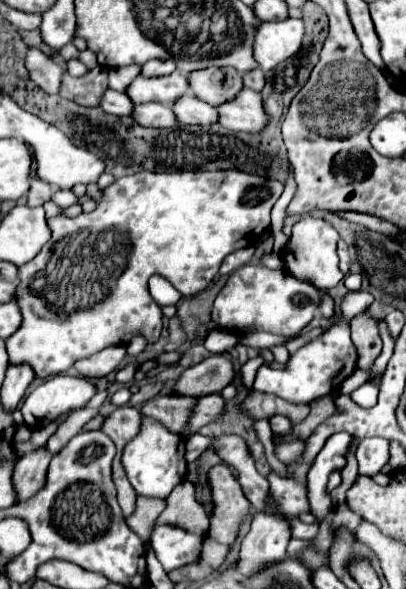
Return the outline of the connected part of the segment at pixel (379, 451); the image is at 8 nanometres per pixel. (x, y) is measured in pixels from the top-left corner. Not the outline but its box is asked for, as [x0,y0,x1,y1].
[357,438,389,476]

